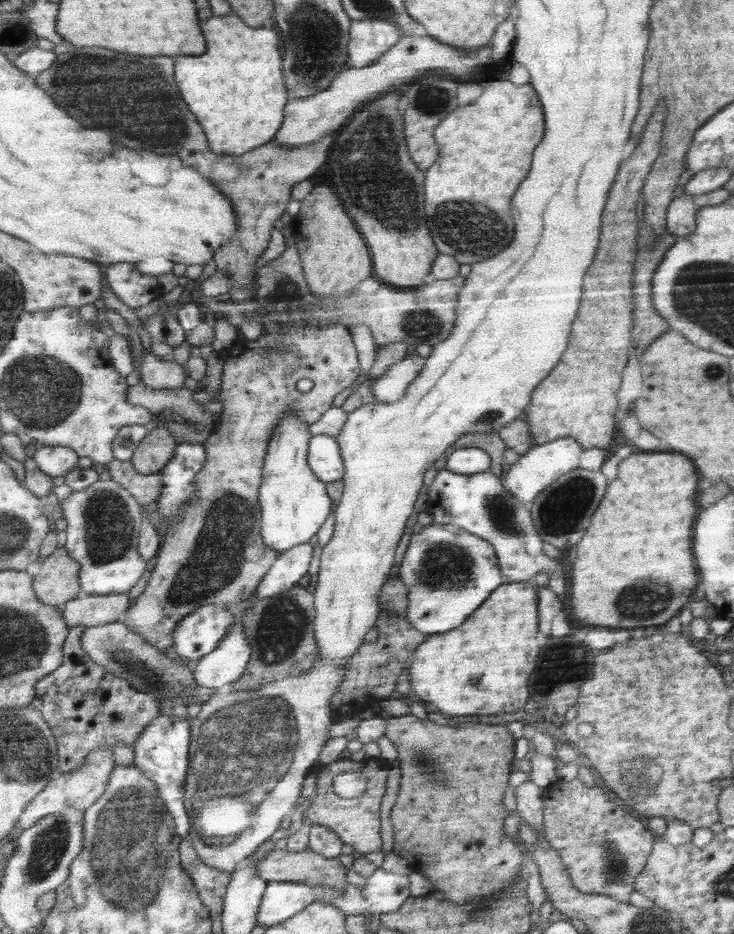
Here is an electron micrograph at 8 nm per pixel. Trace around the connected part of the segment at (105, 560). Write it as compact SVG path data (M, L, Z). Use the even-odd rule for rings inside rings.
M99 480L96 484L83 491L73 493L60 501L58 508L63 510L63 515L68 522L67 533L69 539L65 546L71 555L83 564L81 580L83 591L80 597L90 595L108 595L116 592L130 592L146 574L148 561L144 560L139 548L143 534L144 505L120 481Z

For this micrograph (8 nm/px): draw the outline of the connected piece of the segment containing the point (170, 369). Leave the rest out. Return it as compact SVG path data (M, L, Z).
M154 353L143 355L140 368L141 382L158 390L182 388L189 376L186 367L171 358L161 359Z

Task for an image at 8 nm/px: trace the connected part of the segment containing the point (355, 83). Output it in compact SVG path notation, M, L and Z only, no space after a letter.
M430 36L424 38L401 38L395 46L386 52L382 58L364 68L350 67L334 80L329 88L314 96L294 100L288 104L288 118L276 132L274 140L286 149L298 149L322 141L324 137L334 133L346 123L358 102L374 100L380 92L397 89L402 84L408 84L426 73L442 72L442 75L468 76L476 68L484 68L490 64L491 44L474 51L464 51L442 43L442 60L440 60L440 41Z

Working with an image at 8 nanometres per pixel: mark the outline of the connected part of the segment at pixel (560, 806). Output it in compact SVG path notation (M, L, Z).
M578 778L568 782L554 781L554 784L552 783L552 788L546 792L546 798L544 798L543 805L543 831L545 832L545 837L549 840L549 843L561 856L565 866L565 871L571 877L572 884L576 889L579 889L579 891L584 894L610 896L611 898L624 903L629 903L628 898L630 898L632 890L635 889L635 886L632 886L632 882L634 882L634 878L638 878L638 876L642 874L643 868L646 866L647 860L651 856L651 851L654 850L652 848L652 844L654 844L654 834L646 830L646 826L638 820L638 816L634 816L634 811L628 812L628 810L624 810L622 804L618 804L614 796L613 798L610 798L610 796L602 790L602 784L588 788L584 786L583 782Z

